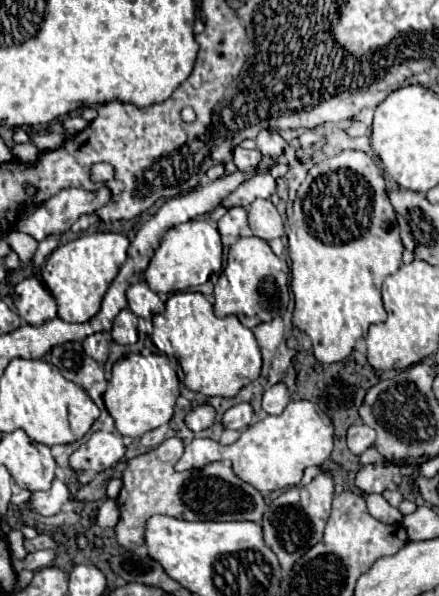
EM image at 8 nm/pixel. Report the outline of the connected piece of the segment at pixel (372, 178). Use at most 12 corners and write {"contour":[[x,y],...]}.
{"contour":[[308,170],[288,254],[318,362],[386,320],[402,250],[382,170]]}

